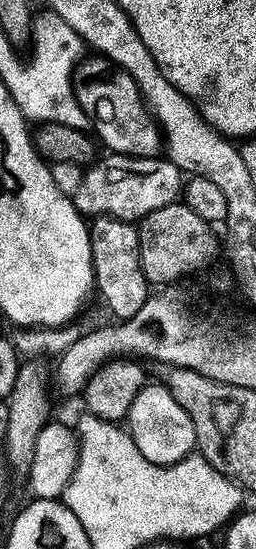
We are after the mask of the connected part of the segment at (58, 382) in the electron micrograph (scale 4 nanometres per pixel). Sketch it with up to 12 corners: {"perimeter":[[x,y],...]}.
{"perimeter":[[142,317],[79,334],[57,360],[52,387],[78,396],[110,360],[150,361]]}

